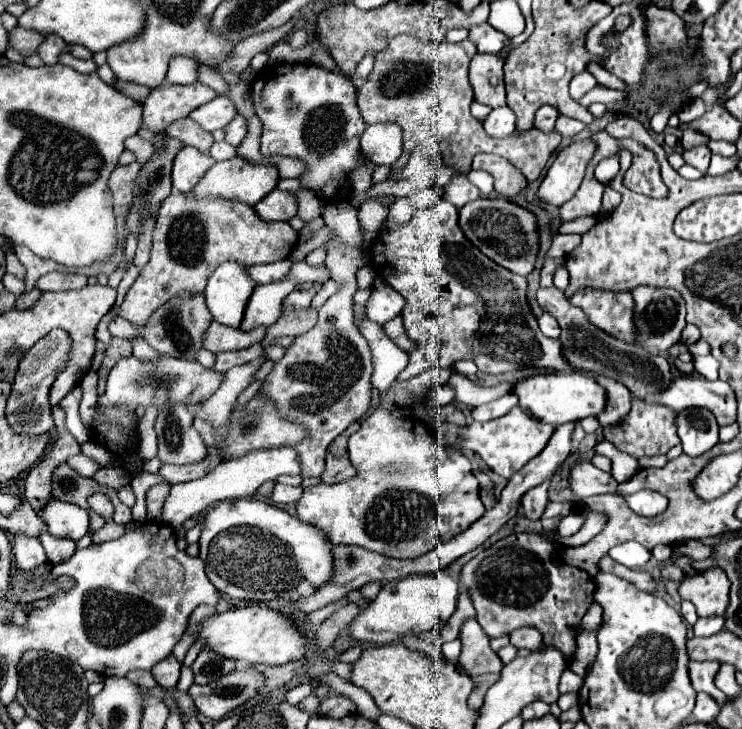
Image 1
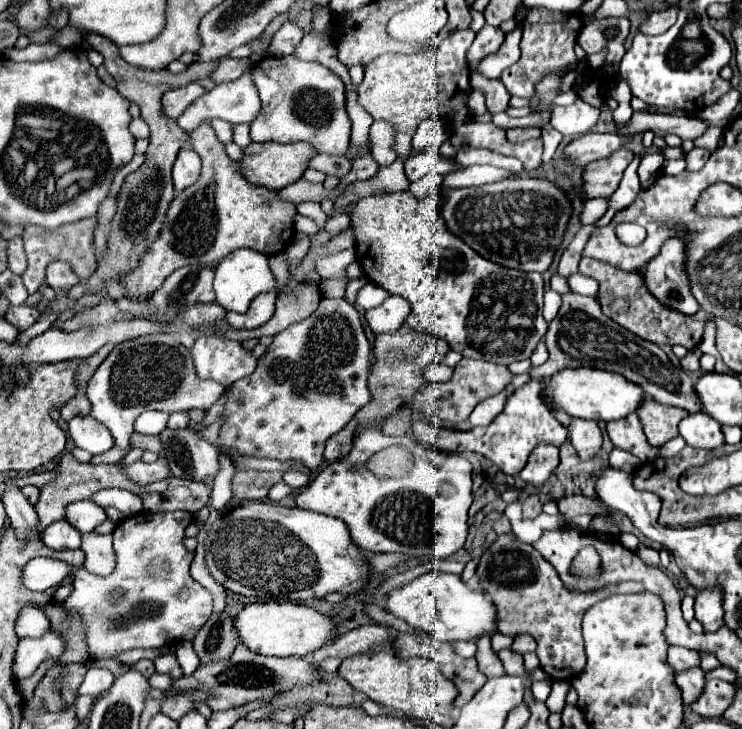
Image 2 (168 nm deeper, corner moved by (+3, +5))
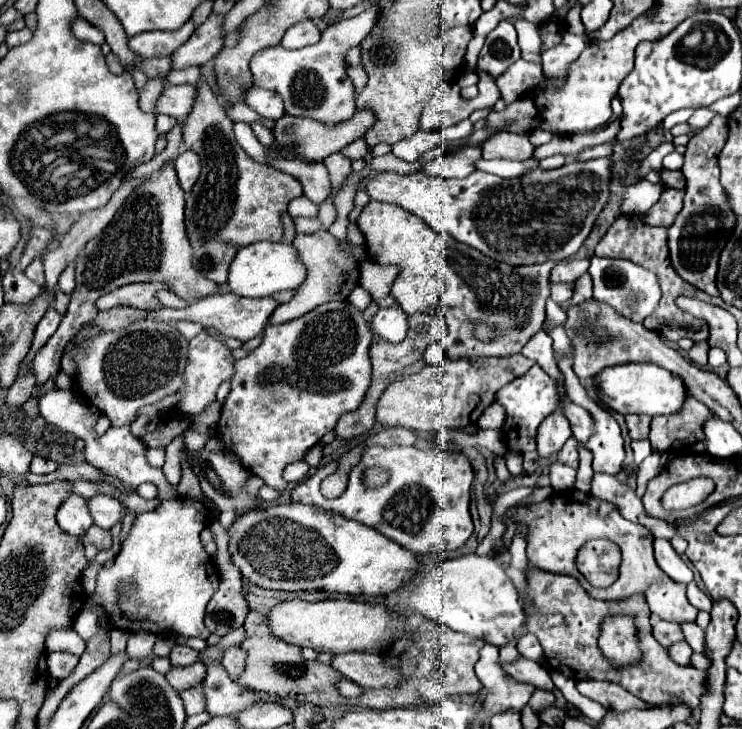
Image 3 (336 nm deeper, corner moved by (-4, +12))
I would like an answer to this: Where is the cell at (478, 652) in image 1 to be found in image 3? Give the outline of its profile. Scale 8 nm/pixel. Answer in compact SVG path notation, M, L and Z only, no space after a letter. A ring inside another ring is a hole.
M520 658L518 662L514 662L514 664L510 664L510 666L504 666L504 670L506 670L506 674L510 674L514 680L528 682L528 684L534 684L534 686L544 688L544 690L554 690L550 672L548 672L544 666L540 666L538 662Z

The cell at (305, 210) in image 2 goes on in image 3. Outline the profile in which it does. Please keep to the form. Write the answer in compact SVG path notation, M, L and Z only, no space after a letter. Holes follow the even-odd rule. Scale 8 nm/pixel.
M274 148L274 158L270 158L268 164L276 166L278 170L282 170L282 172L294 176L296 180L300 180L300 184L304 188L304 194L314 204L320 204L320 200L326 200L330 196L330 188L332 188L330 174L328 174L328 170L326 170L326 166L322 162L318 162L318 164L304 164L300 160L286 160Z

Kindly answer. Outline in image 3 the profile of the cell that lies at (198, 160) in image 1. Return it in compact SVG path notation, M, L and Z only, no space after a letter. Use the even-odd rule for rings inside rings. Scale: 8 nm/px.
M192 150L182 152L174 160L174 168L176 168L176 174L178 174L178 180L180 180L182 190L184 192L190 192L192 186L194 186L194 182L200 176L200 158L196 156L196 152L192 152Z

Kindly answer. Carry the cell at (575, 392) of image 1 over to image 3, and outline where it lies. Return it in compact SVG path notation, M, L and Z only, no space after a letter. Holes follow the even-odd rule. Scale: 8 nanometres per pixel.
M630 362L630 364L604 368L596 376L596 386L598 386L600 400L604 404L614 404L614 412L620 412L620 414L648 414L648 416L672 414L682 408L688 396L688 390L684 388L684 382L680 380L680 376L652 362L642 362L642 364Z

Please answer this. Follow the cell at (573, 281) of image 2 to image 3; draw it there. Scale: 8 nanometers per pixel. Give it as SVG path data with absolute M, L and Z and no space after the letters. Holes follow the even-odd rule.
M592 256L588 272L594 280L594 298L598 302L604 302L604 304L616 308L616 312L620 312L620 316L634 320L638 324L642 324L656 310L656 306L662 298L658 276L652 270L642 268L640 264L634 264L632 260Z

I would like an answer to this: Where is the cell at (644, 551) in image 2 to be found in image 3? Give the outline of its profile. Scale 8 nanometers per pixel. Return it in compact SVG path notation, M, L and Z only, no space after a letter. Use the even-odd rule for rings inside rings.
M656 538L654 540L654 556L658 566L676 582L692 582L694 574L688 568L688 564L676 554L676 550L672 548L670 540L666 538Z

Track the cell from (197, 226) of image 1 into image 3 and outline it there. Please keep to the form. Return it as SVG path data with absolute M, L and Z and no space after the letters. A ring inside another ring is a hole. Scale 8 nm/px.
M200 78L194 108L182 126L186 148L196 152L202 162L202 174L186 196L186 230L196 248L210 240L238 246L260 240L280 242L284 230L280 216L286 212L290 200L302 196L302 184L296 178L254 162L238 146L232 124L234 122L228 118L206 80Z

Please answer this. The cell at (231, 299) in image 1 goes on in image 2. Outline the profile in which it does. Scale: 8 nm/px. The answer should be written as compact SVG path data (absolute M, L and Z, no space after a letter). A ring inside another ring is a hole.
M237 249L237 251L229 253L215 267L213 289L217 295L217 303L221 307L225 307L227 311L235 311L235 313L245 313L249 309L249 303L253 301L253 297L257 297L259 293L275 289L275 277L269 269L267 255L257 253L253 249Z

